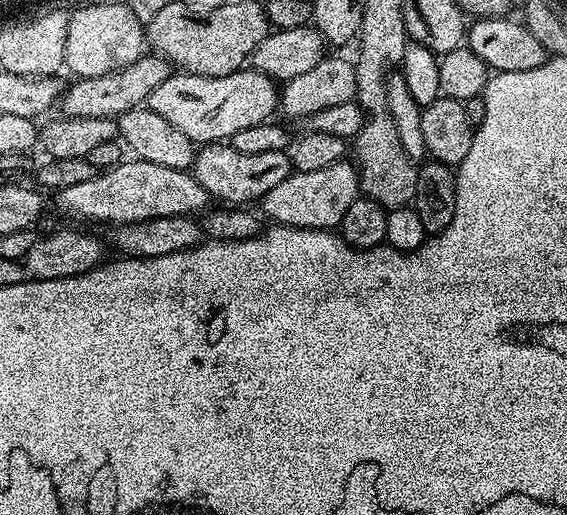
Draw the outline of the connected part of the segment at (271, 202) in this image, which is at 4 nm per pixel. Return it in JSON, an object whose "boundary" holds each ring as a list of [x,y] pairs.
{"boundary":[[[342,159],[331,163],[331,167],[322,167],[320,171],[294,172],[279,187],[271,187],[267,195],[259,202],[259,209],[266,218],[270,217],[270,222],[279,225],[294,225],[297,229],[327,229],[336,230],[341,224],[343,214],[347,212],[347,207],[355,203],[359,195],[359,170],[352,160]]]}

